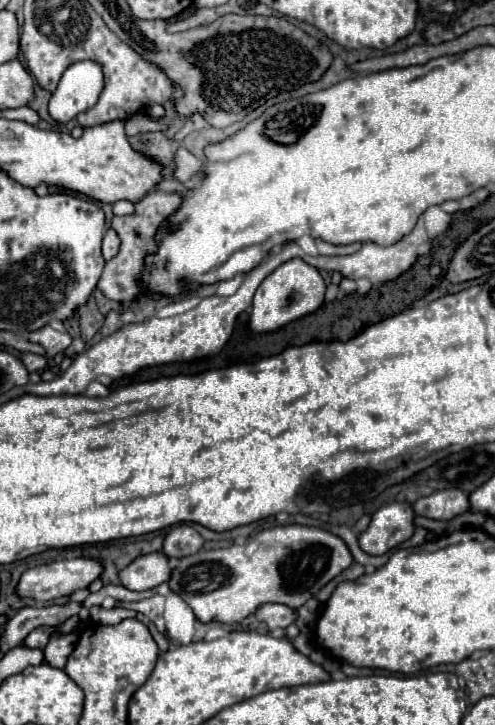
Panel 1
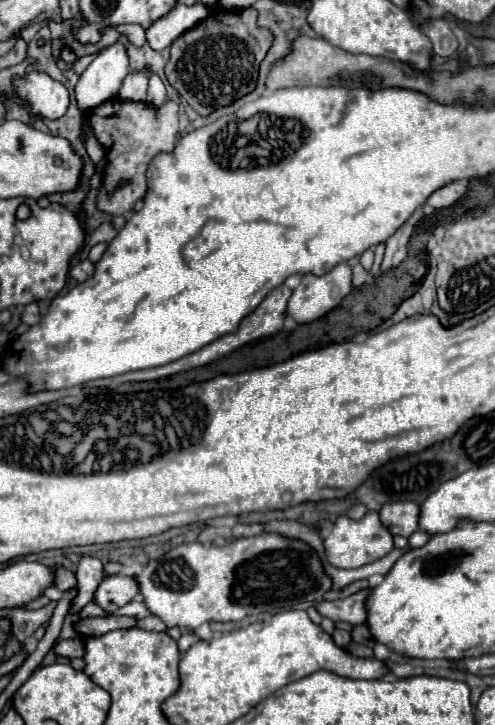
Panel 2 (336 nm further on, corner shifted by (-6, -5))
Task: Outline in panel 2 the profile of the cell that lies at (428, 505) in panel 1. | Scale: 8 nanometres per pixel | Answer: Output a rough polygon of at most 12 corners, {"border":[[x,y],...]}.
{"border":[[389,502],[381,524],[395,536],[411,536],[419,526],[419,504]]}

